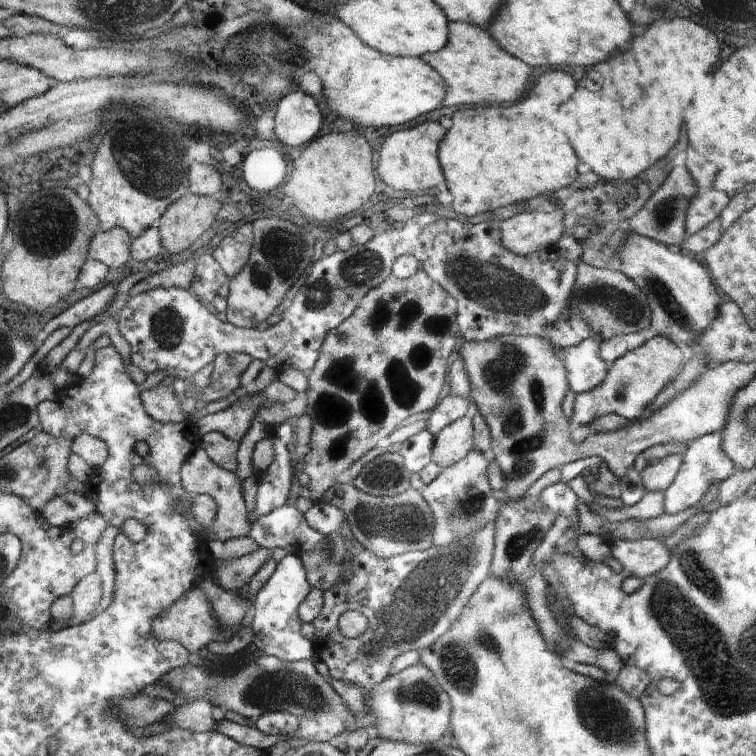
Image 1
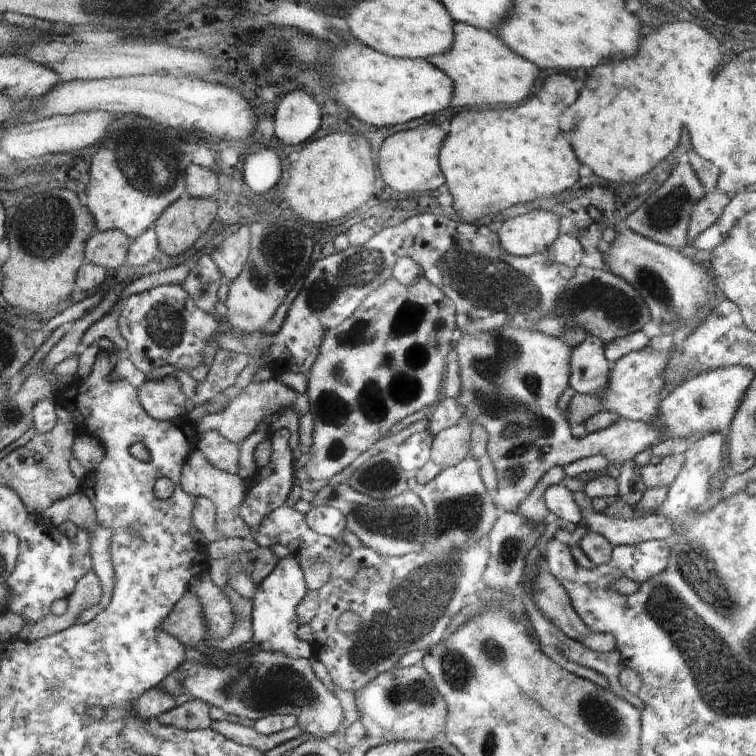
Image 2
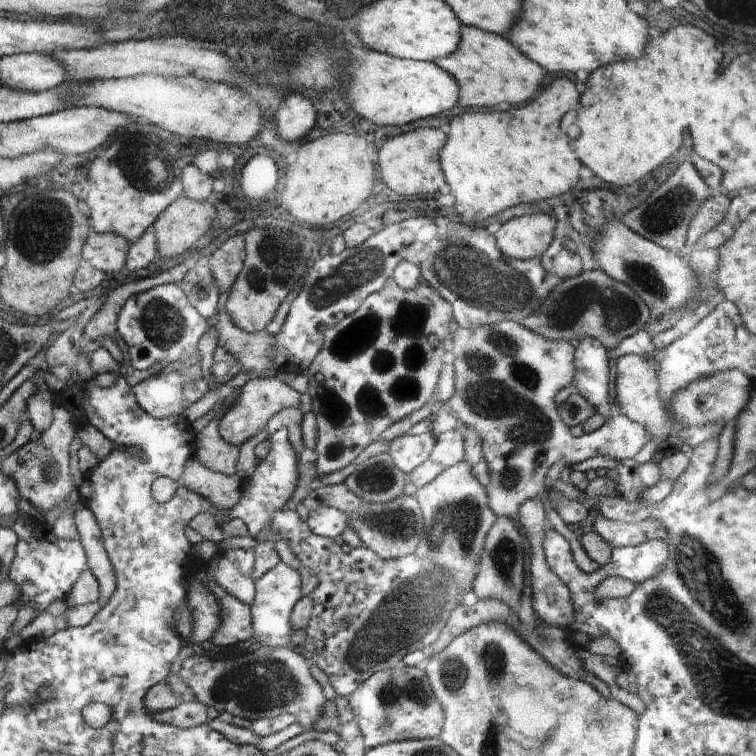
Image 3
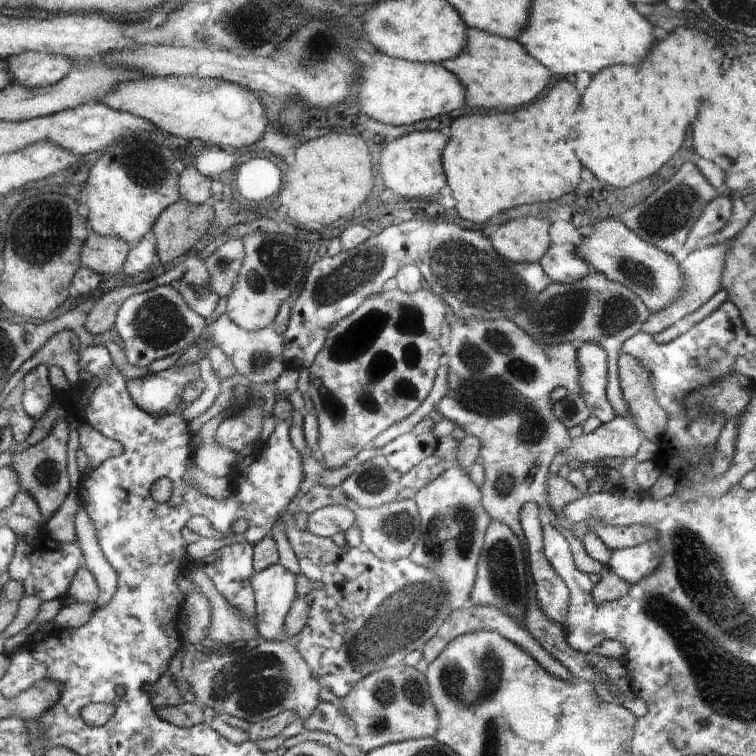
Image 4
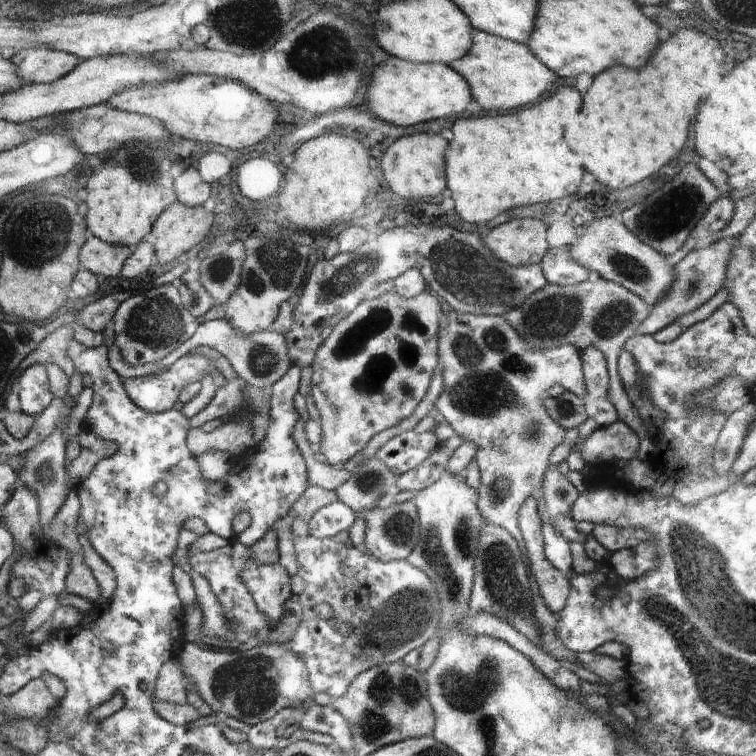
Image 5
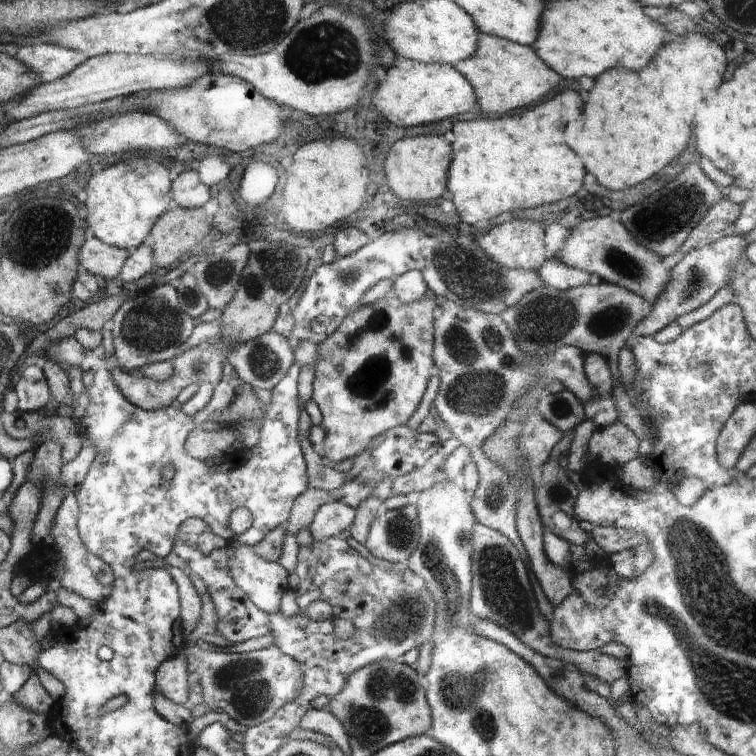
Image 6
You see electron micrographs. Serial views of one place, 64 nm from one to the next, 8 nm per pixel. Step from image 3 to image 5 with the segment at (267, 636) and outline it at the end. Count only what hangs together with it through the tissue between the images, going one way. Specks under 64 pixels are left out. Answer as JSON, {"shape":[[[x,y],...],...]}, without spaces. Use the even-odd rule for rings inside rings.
{"shape":[[[252,557],[248,558],[248,568],[240,574],[244,586],[250,590],[258,612],[268,618],[270,626],[267,632],[276,630],[284,610],[286,600],[292,596],[290,574],[278,563],[256,564]]]}

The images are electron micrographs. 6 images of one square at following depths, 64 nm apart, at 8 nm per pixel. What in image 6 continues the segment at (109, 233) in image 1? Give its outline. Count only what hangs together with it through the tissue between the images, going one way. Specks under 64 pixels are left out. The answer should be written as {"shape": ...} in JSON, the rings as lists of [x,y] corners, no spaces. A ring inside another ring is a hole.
{"shape":[[[97,236],[86,239],[82,250],[82,273],[92,274],[97,278],[120,278],[125,262],[129,260],[130,250],[102,242]]]}

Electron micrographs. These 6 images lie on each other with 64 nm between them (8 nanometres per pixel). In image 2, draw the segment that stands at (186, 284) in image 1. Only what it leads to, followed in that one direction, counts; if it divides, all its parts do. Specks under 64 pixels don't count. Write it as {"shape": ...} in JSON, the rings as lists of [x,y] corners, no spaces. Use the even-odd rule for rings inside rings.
{"shape":[[[183,263],[178,266],[172,266],[172,268],[162,270],[162,272],[158,272],[158,274],[150,274],[150,276],[144,275],[143,277],[134,280],[134,282],[130,282],[130,284],[124,288],[124,292],[120,294],[120,300],[118,300],[118,304],[114,306],[114,310],[112,310],[110,314],[106,314],[102,320],[98,320],[96,324],[92,324],[92,326],[86,330],[86,338],[83,338],[81,353],[76,353],[72,356],[72,358],[68,358],[66,362],[62,362],[60,366],[56,367],[54,373],[58,374],[58,376],[77,376],[78,378],[85,380],[92,370],[97,354],[101,351],[98,344],[95,342],[99,338],[108,338],[108,340],[112,341],[114,346],[116,346],[116,349],[118,349],[121,353],[118,364],[116,364],[116,367],[110,374],[109,380],[111,382],[125,378],[131,385],[139,386],[138,390],[141,391],[142,406],[154,419],[158,419],[159,421],[174,420],[174,418],[180,418],[180,416],[187,415],[188,413],[184,408],[186,396],[184,396],[184,393],[182,392],[178,374],[166,374],[159,382],[149,381],[144,384],[146,373],[138,370],[138,368],[132,364],[132,361],[126,355],[128,344],[126,344],[126,340],[124,340],[124,337],[120,332],[118,316],[120,316],[120,312],[122,312],[124,300],[126,300],[130,294],[138,294],[138,292],[150,290],[150,288],[160,286],[160,284],[182,286],[182,284],[184,284],[184,280],[186,280],[186,276],[188,276],[188,273],[189,268]]]}

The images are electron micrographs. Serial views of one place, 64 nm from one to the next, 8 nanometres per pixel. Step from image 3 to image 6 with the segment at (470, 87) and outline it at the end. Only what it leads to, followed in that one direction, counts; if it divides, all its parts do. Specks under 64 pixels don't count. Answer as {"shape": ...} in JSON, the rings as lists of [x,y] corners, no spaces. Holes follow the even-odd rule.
{"shape":[[[480,32],[477,52],[456,67],[472,83],[478,106],[484,114],[508,114],[510,110],[528,108],[543,100],[563,79],[530,45],[521,45],[484,32]]]}

